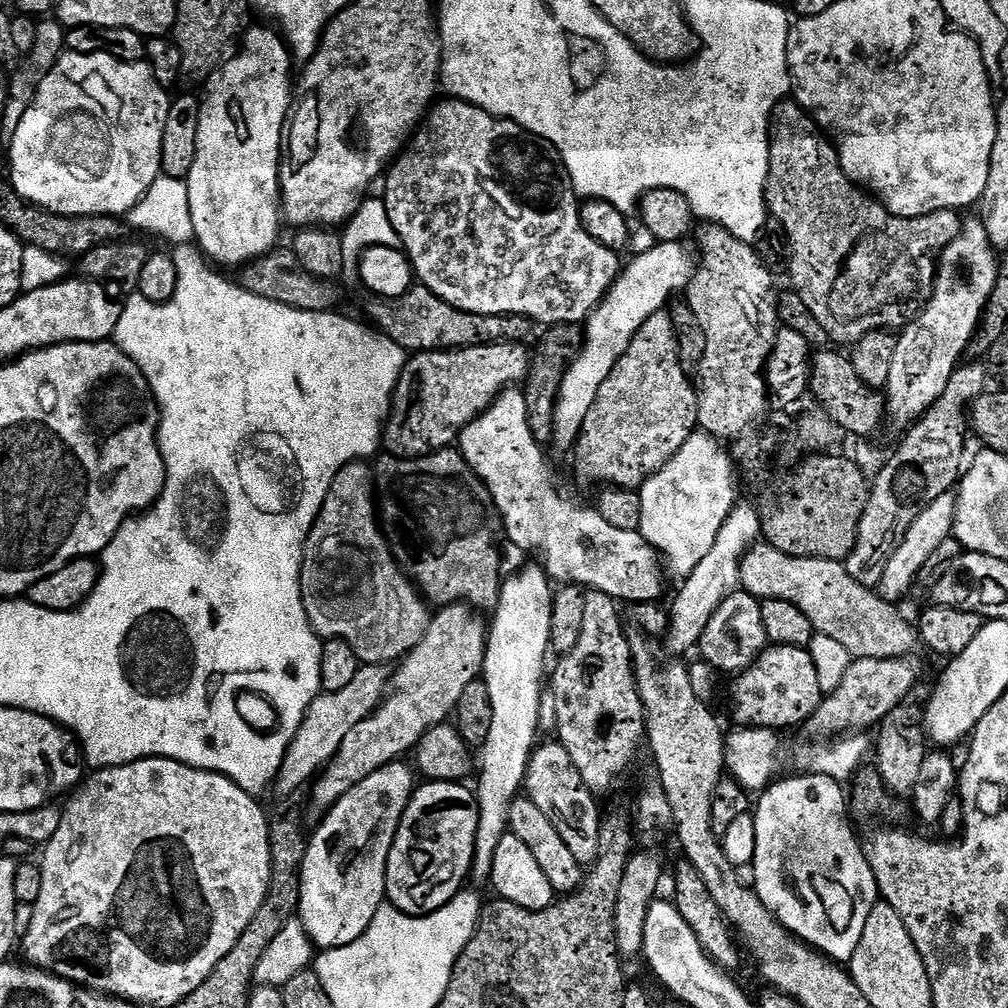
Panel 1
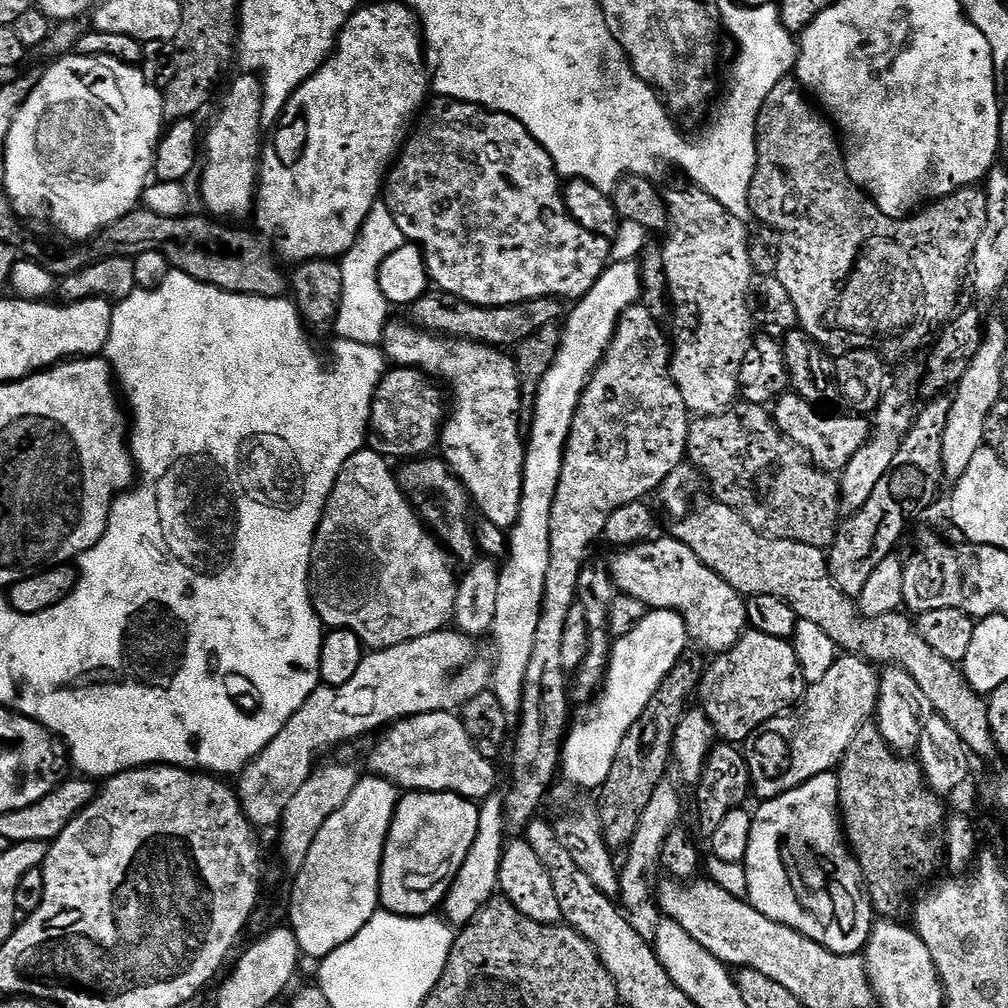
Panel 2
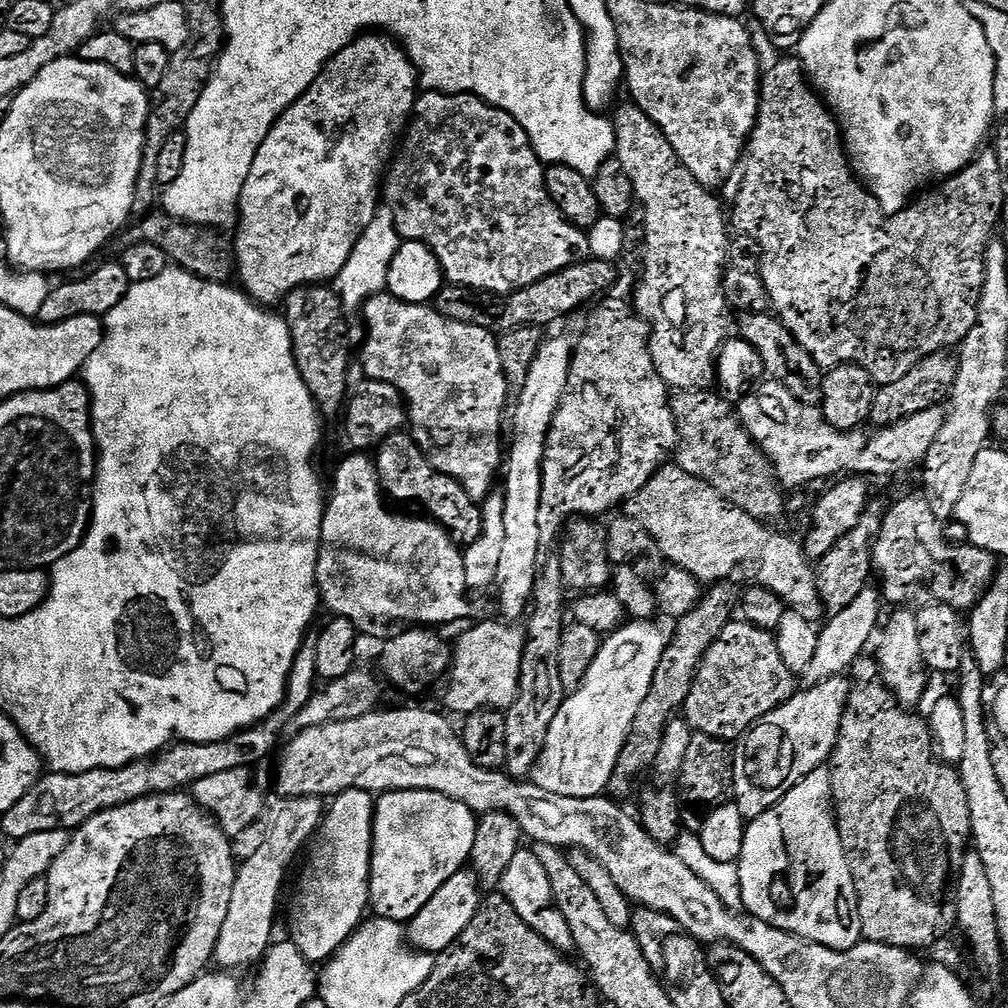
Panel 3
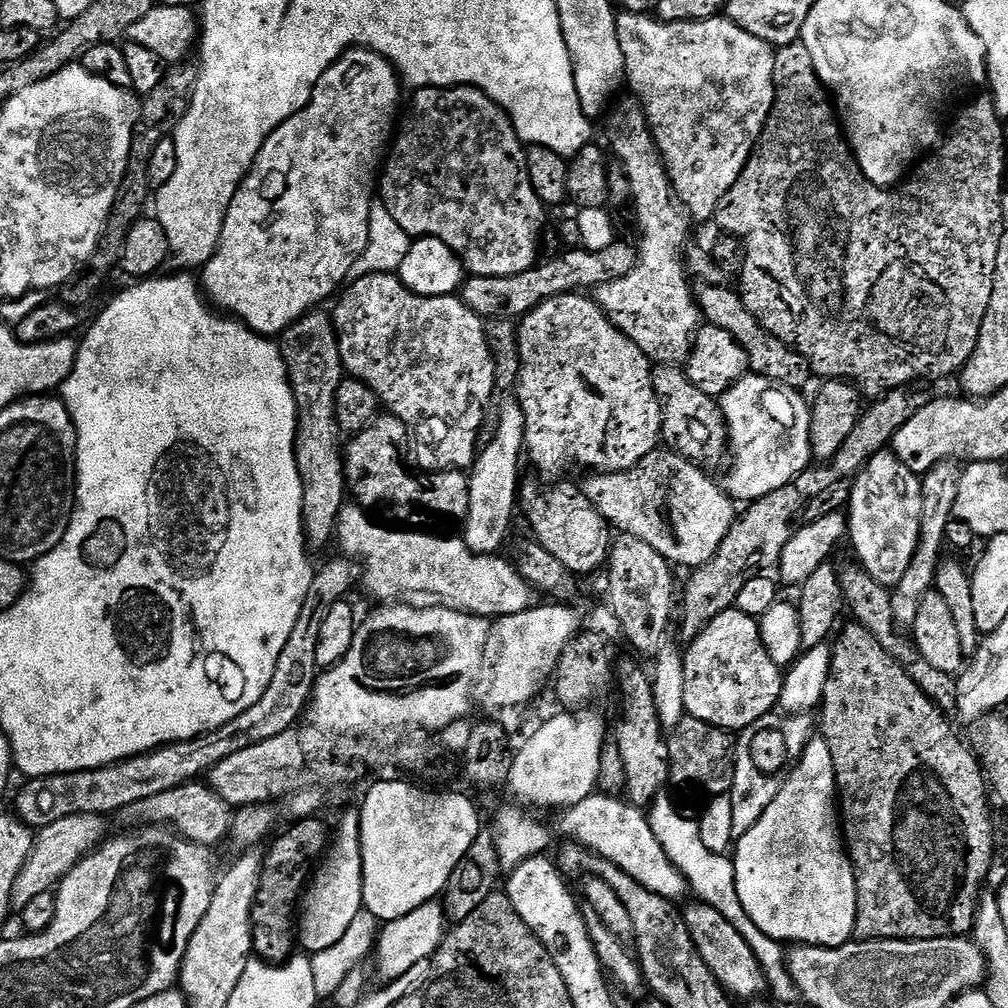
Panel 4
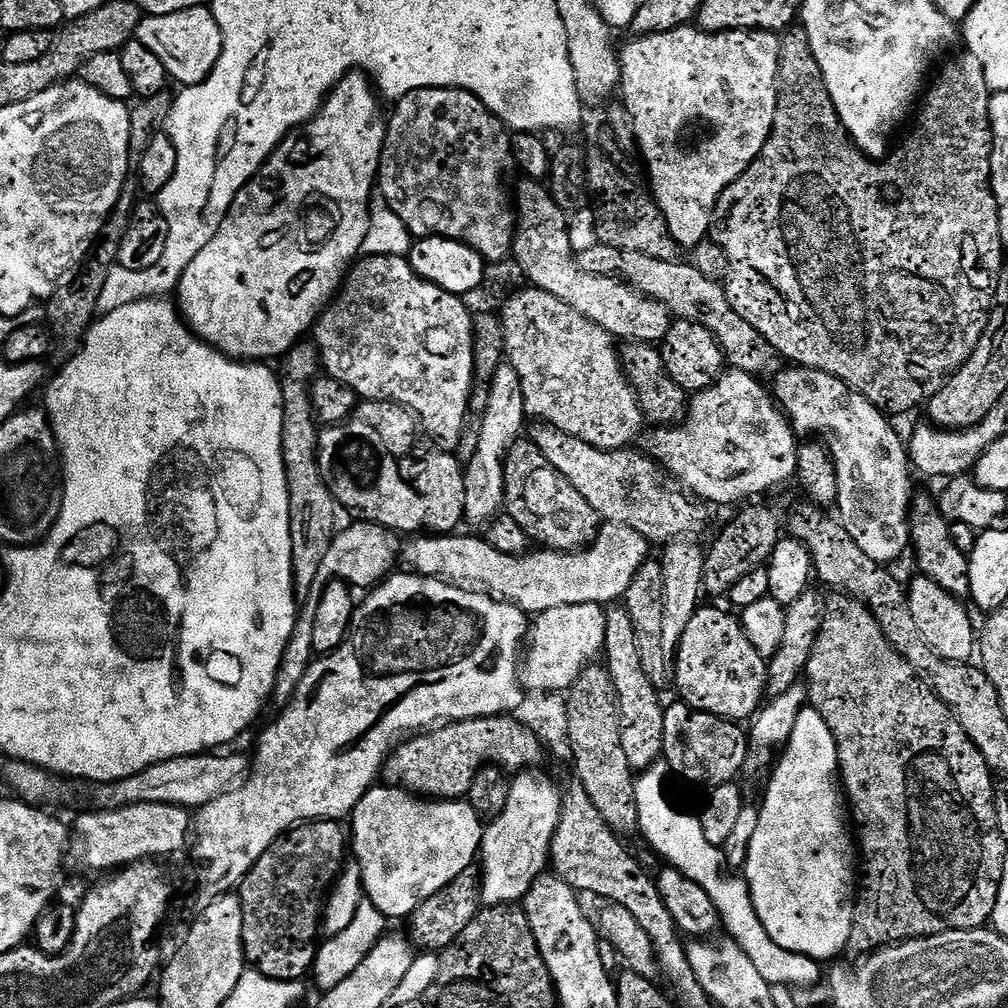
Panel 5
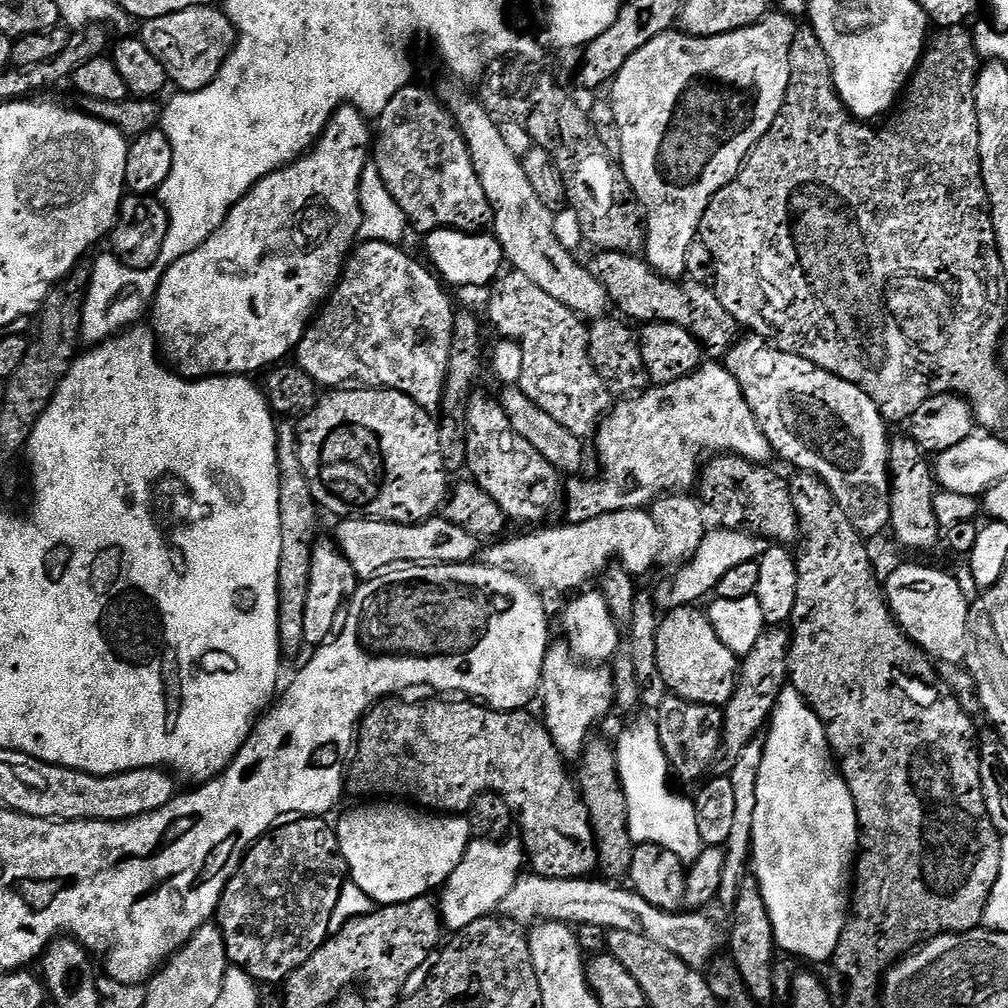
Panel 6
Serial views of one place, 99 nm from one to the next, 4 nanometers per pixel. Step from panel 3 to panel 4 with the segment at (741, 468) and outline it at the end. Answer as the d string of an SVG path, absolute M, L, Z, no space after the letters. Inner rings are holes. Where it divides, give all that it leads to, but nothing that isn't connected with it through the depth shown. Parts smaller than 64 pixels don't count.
M676 366L653 367L652 385L660 403L660 413L664 416L662 440L671 451L677 452L679 456L685 456L693 464L701 466L716 464L723 456L725 459L729 455L728 428L724 425L724 415L720 412L719 403L713 397L702 394L702 390L698 390L698 386L694 386L694 382L690 382L687 375Z

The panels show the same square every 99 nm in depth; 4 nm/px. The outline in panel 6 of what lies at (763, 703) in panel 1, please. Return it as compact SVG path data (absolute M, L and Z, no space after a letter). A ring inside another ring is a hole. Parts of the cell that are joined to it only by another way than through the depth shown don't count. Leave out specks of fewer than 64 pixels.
M689 606L665 611L656 631L656 641L658 642L658 670L662 670L662 682L666 682L671 695L681 696L683 700L699 704L723 706L730 702L738 683L741 661L732 653L730 646L722 646L703 607Z

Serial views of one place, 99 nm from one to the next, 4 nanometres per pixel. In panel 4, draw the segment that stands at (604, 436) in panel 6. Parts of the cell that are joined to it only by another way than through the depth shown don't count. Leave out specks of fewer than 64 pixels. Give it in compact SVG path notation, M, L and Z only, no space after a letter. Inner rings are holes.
M755 374L744 375L724 396L719 397L720 412L724 415L724 425L728 428L730 445L730 461L732 469L728 477L722 480L722 487L733 501L751 502L770 494L774 490L782 490L798 474L802 474L813 463L812 443L810 442L810 414L812 409L807 399L800 397L797 389L789 384L779 384L765 376Z

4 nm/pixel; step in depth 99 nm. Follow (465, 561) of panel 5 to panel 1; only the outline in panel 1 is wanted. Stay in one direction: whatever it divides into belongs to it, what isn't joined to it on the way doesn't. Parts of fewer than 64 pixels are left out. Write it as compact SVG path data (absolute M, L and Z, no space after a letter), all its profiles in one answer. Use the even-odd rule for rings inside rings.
M367 463L347 464L334 478L322 510L304 543L300 567L300 593L308 621L321 637L345 640L360 659L361 665L391 665L404 659L422 642L433 613L415 584L400 568L392 555L387 536L378 519L378 497L374 487L374 472Z

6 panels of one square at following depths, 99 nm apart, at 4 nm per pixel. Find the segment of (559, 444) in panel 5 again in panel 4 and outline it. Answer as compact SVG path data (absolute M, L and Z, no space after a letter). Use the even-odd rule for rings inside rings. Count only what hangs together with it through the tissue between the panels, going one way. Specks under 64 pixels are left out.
M657 450L646 454L646 458L633 468L621 472L585 475L588 477L582 483L582 490L586 498L590 498L598 514L602 514L602 518L606 518L617 533L642 538L642 542L654 546L654 550L658 550L658 554L662 554L662 558L666 558L669 564L681 564L685 570L691 570L710 562L710 558L718 554L718 546L722 546L722 540L726 538L726 534L730 534L738 515L738 508L732 497L704 472L707 471L701 465L693 464L677 452Z

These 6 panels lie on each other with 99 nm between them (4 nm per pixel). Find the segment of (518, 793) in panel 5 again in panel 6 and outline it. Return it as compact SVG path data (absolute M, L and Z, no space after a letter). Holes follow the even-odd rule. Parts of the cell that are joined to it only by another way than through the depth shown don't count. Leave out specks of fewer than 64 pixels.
M510 836L501 840L473 839L462 862L458 862L454 874L450 874L447 884L439 893L443 927L459 930L470 926L470 922L478 922L478 918L493 915L517 884L525 868L526 853L519 837Z

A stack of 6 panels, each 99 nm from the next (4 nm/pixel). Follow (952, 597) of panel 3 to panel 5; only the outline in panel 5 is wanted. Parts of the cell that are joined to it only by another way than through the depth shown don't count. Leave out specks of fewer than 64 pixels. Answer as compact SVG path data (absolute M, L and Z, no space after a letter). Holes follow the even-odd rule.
M788 366L777 371L774 379L776 381L770 384L770 391L779 404L780 411L788 417L796 436L815 438L832 455L838 478L836 504L838 509L840 508L839 523L843 524L846 534L854 538L862 554L874 558L874 562L879 564L891 565L891 560L898 559L910 548L910 509L914 495L914 472L910 467L905 437L900 437L892 429L893 421L879 408L875 408L865 396L858 394L850 385L843 384L830 374L820 372L816 368Z

